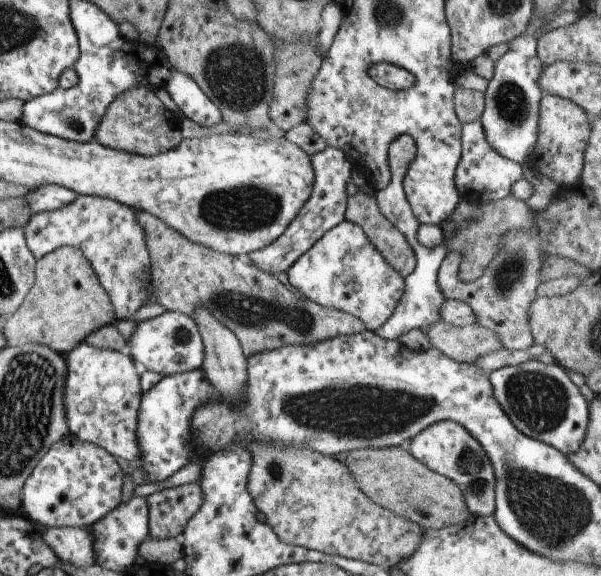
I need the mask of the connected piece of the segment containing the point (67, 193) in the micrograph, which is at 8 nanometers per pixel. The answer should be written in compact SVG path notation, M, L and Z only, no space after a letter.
M45 184L33 188L24 198L32 213L46 212L59 209L70 204L78 193L60 185Z

